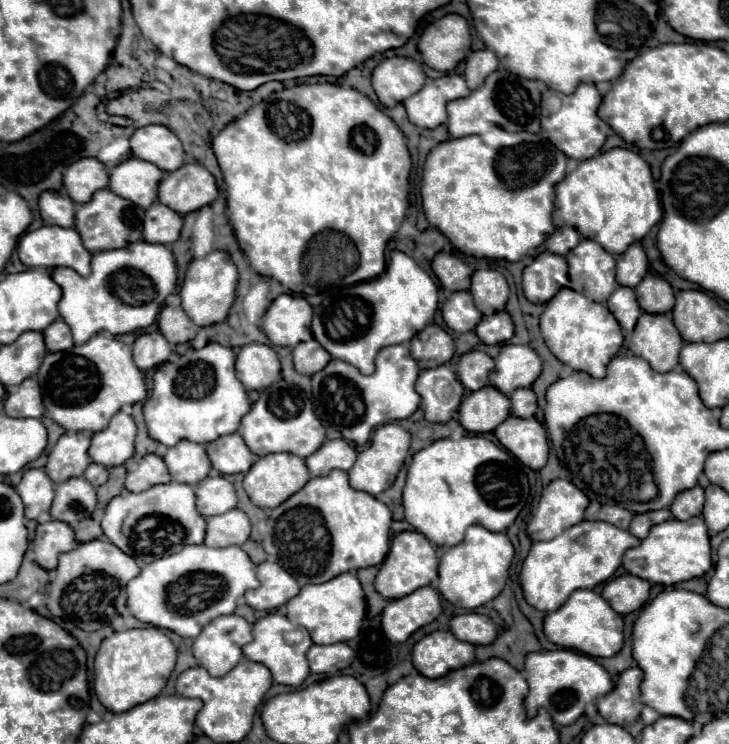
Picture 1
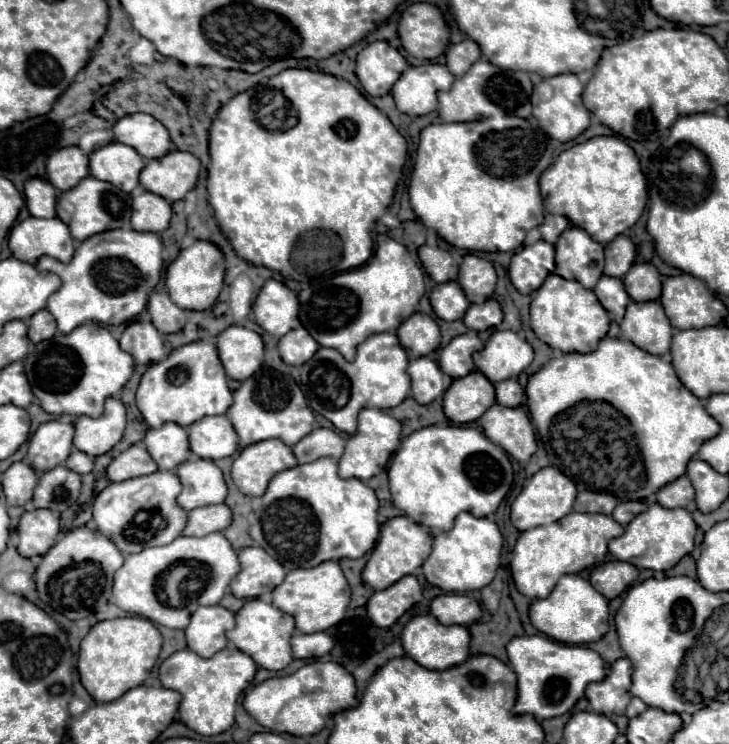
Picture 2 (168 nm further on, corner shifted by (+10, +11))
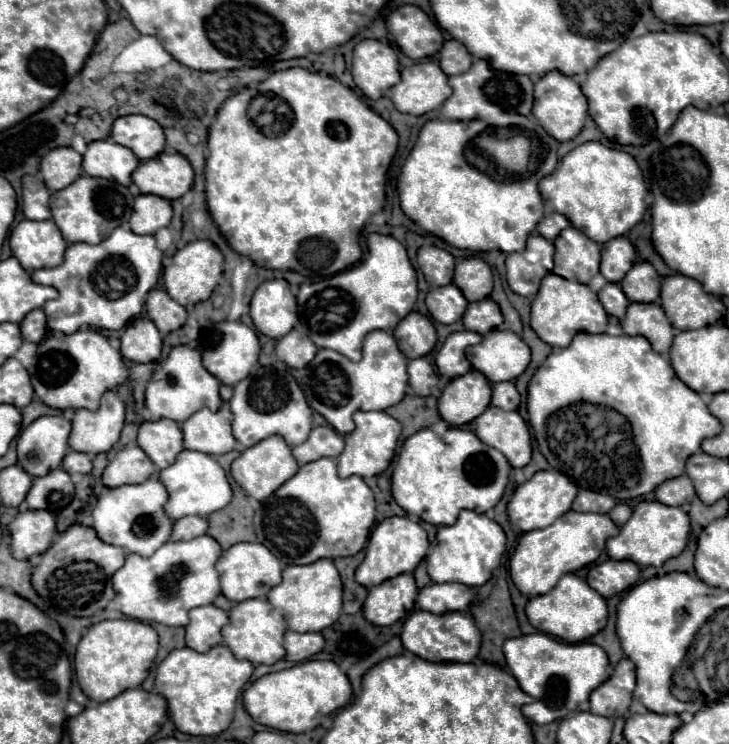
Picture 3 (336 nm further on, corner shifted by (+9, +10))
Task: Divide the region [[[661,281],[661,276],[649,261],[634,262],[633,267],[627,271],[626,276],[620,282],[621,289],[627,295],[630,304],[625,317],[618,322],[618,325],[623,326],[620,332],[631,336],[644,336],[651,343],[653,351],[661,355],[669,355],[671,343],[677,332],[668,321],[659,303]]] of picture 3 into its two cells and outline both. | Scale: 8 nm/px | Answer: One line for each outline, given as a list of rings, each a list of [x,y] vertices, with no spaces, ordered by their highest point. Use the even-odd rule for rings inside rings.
[[[637,260],[620,285],[630,302],[656,303],[660,299],[662,278],[649,261]]]
[[[630,302],[626,315],[618,322],[620,332],[631,336],[644,336],[651,349],[661,355],[669,355],[676,331],[664,314],[659,302]]]

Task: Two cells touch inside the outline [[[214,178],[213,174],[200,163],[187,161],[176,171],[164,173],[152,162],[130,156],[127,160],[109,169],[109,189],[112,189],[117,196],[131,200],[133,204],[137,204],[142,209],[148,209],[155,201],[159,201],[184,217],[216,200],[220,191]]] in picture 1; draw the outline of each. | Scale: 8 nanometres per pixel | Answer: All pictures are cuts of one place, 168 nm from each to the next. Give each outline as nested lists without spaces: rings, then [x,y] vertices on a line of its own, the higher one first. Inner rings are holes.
[[[130,156],[109,169],[109,189],[140,208],[148,209],[157,201],[159,184],[164,174],[152,162]]]
[[[187,161],[176,171],[165,172],[157,201],[184,217],[216,200],[220,191],[214,178],[202,164]]]

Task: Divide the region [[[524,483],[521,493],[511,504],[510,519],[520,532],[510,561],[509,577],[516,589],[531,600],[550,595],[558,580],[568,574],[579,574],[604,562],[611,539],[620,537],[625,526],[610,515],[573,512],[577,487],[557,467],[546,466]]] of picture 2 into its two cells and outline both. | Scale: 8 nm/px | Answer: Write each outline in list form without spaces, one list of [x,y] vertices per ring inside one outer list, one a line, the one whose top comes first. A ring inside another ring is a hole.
[[[546,466],[538,470],[524,483],[521,493],[511,504],[510,519],[518,532],[527,531],[534,527],[546,526],[559,521],[562,517],[573,512],[577,487],[569,477],[566,477],[557,467]]]
[[[571,512],[550,525],[520,532],[513,551],[509,553],[512,556],[512,574],[509,577],[521,595],[531,600],[548,597],[563,576],[579,574],[584,569],[601,565],[608,553],[610,540],[620,537],[624,530],[625,526],[610,515]]]

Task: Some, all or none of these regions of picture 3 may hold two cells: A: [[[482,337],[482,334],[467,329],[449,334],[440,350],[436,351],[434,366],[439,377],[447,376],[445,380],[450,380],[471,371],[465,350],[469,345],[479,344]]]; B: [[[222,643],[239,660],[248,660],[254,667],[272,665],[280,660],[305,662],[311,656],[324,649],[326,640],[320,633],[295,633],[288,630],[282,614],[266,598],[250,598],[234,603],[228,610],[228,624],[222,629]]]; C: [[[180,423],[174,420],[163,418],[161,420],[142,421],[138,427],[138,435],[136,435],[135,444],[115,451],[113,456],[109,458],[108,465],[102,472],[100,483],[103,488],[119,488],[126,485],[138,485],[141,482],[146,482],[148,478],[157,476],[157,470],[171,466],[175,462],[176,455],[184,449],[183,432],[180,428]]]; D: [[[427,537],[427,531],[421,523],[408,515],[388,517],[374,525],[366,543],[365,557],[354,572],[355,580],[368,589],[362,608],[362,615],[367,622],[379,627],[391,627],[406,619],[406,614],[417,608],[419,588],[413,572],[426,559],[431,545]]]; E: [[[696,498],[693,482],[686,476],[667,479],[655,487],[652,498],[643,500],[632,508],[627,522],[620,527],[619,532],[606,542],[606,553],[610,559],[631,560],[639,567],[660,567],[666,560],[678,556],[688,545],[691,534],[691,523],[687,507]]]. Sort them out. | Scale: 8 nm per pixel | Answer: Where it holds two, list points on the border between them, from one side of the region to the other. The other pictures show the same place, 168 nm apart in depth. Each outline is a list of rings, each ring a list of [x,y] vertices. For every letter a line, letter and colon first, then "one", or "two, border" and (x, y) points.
A: one
B: two, border (287, 628), (282, 639), (285, 658)
C: two, border (135, 444), (142, 449), (157, 469)
D: two, border (412, 573), (399, 573), (393, 577), (388, 577), (384, 581), (380, 581), (368, 589)
E: two, border (652, 498), (666, 505), (683, 506), (686, 508)

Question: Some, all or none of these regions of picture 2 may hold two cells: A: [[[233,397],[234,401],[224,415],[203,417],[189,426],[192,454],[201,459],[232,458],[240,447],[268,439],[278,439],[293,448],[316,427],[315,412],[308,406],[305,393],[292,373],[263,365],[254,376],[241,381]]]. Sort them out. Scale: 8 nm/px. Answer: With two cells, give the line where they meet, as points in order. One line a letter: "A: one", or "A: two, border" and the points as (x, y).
A: two, border (225, 413), (237, 435), (240, 446)

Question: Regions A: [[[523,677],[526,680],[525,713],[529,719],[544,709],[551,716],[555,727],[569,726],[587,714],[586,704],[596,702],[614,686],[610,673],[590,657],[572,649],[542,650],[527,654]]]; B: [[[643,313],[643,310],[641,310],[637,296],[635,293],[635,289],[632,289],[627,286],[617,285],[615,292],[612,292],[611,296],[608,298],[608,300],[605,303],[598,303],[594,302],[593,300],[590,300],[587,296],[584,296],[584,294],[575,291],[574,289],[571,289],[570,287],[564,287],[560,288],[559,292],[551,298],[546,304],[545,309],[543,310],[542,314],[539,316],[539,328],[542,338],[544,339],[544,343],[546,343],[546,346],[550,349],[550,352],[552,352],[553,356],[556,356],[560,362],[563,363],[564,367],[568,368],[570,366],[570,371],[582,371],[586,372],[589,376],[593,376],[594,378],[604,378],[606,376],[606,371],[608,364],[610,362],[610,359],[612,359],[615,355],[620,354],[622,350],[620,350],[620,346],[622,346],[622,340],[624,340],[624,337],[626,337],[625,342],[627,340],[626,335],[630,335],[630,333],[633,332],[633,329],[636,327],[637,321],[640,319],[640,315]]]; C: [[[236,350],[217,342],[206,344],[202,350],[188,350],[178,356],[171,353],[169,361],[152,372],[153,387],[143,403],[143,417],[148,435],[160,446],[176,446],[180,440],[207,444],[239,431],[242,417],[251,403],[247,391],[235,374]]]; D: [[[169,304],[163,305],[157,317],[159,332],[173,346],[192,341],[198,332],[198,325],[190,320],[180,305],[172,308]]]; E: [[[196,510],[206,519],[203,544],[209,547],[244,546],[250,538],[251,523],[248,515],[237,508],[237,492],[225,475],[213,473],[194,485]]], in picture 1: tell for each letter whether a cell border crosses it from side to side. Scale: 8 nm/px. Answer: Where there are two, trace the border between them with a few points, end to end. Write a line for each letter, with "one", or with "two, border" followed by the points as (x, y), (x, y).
A: one
B: two, border (605, 302), (607, 309), (626, 334)
C: one
D: one
E: two, border (236, 507), (228, 509), (223, 513), (210, 515), (207, 519)

